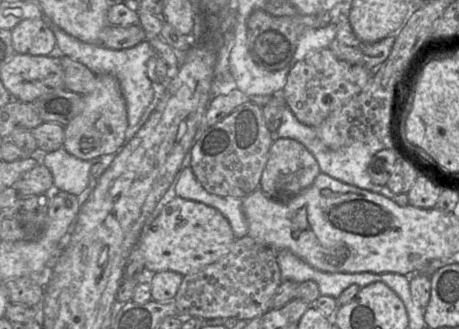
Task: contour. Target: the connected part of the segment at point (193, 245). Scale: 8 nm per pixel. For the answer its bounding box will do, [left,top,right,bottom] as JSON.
[135,196,236,276]

